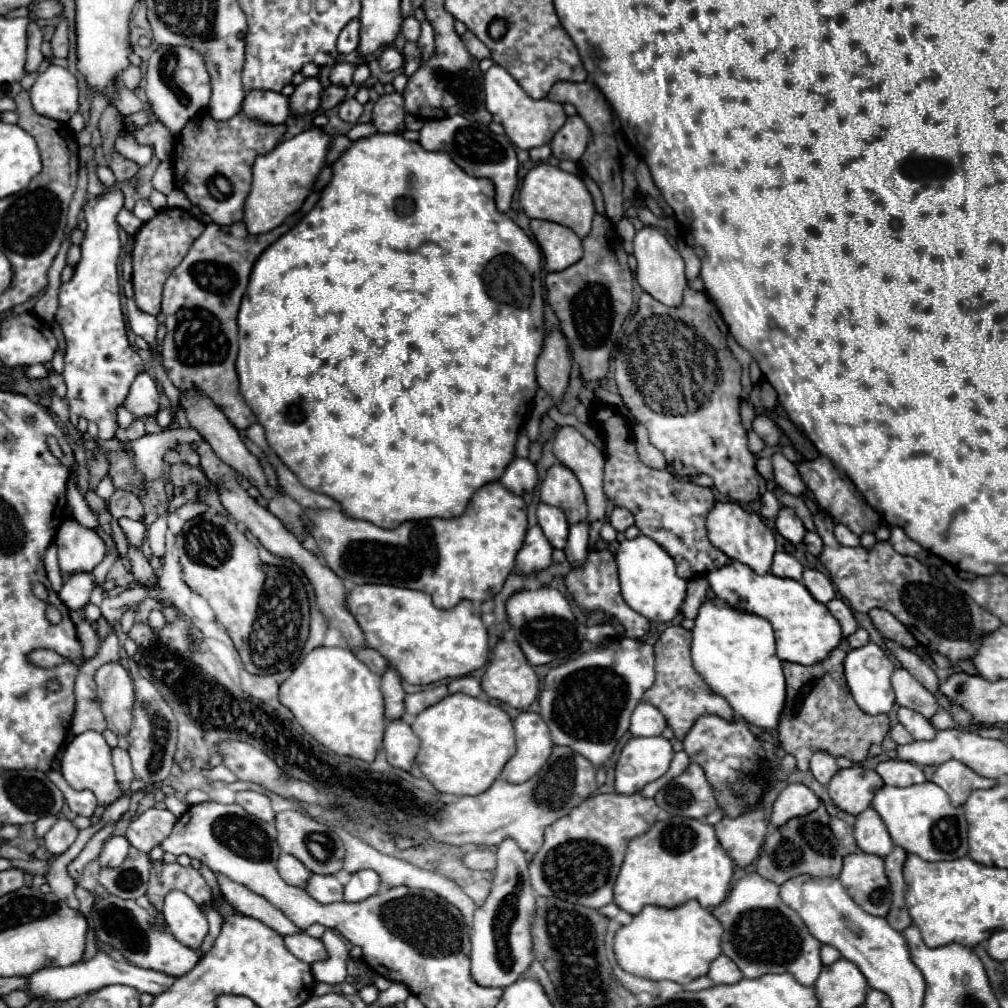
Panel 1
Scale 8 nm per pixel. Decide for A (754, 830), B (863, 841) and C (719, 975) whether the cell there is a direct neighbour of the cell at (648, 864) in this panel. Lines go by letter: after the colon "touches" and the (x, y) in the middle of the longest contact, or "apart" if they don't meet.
A: touches (724, 849)
B: apart
C: apart

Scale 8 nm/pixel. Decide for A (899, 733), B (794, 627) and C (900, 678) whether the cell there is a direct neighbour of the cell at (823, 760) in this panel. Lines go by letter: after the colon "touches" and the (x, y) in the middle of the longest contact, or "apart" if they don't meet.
A: apart
B: apart
C: apart

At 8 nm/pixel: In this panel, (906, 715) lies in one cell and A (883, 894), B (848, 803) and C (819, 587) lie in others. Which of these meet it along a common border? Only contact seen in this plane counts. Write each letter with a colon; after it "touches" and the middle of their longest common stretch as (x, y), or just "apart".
A: apart
B: apart
C: apart

